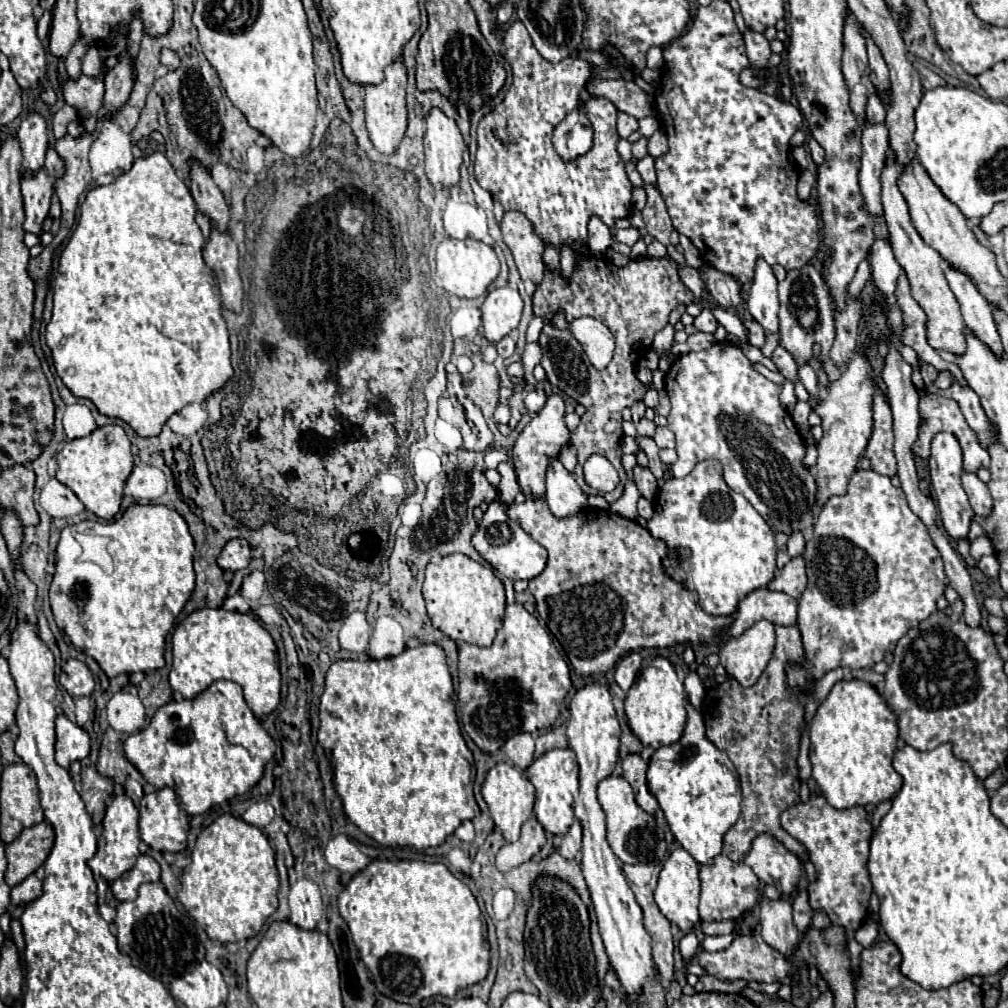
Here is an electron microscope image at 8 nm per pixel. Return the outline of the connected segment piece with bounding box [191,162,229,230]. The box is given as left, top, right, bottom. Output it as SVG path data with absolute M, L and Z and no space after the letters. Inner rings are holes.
M191 162L191 196L197 208L209 216L209 220L217 222L221 230L227 230L229 206L211 174L207 174L207 170L199 166L199 162Z

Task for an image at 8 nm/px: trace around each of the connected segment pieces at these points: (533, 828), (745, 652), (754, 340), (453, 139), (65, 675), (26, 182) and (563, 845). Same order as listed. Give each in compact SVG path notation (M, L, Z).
M531 816L521 830L521 838L513 844L505 844L497 854L497 868L501 872L507 872L511 868L517 868L523 862L529 862L545 844L545 830L537 822L535 816Z
M767 620L755 622L741 636L721 642L719 662L743 686L757 682L775 646L775 628Z
M743 318L743 326L747 328L749 344L751 344L751 346L757 346L757 348L761 348L761 346L765 344L765 332L763 332L763 328L759 326L759 322L755 322L753 318L749 318L749 320L745 320L745 318Z
M439 108L427 116L425 132L425 172L433 186L453 188L459 182L465 142L457 124Z
M69 658L63 666L61 666L61 678L59 678L61 686L73 696L89 696L93 692L93 676L91 670L87 668L85 662Z
M39 170L33 178L21 180L21 194L25 204L25 224L23 230L41 236L45 218L49 216L49 202L53 194L53 178Z
M573 822L569 832L561 838L559 846L557 846L557 852L565 858L565 860L573 860L577 856L581 848L581 824L579 822Z

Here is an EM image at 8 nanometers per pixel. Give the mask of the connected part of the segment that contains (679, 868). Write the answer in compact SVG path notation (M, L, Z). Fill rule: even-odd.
M675 848L667 862L663 864L663 870L659 874L659 884L655 888L655 902L661 910L661 914L675 924L679 930L689 932L701 918L697 912L699 904L699 864L683 850Z

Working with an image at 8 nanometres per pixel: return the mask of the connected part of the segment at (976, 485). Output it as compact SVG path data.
M963 472L961 482L963 482L963 490L967 492L975 514L987 516L991 512L991 502L993 502L993 498L987 490L987 484L983 480L979 480L979 476L973 472Z

